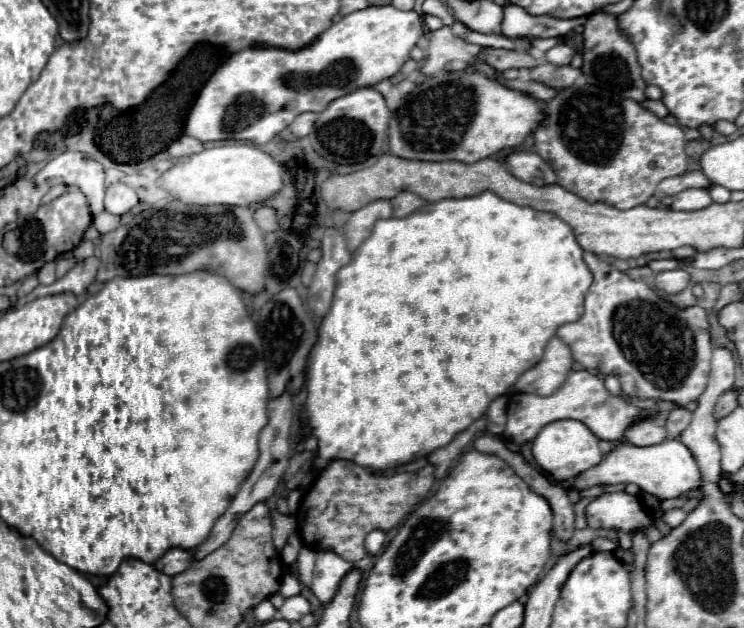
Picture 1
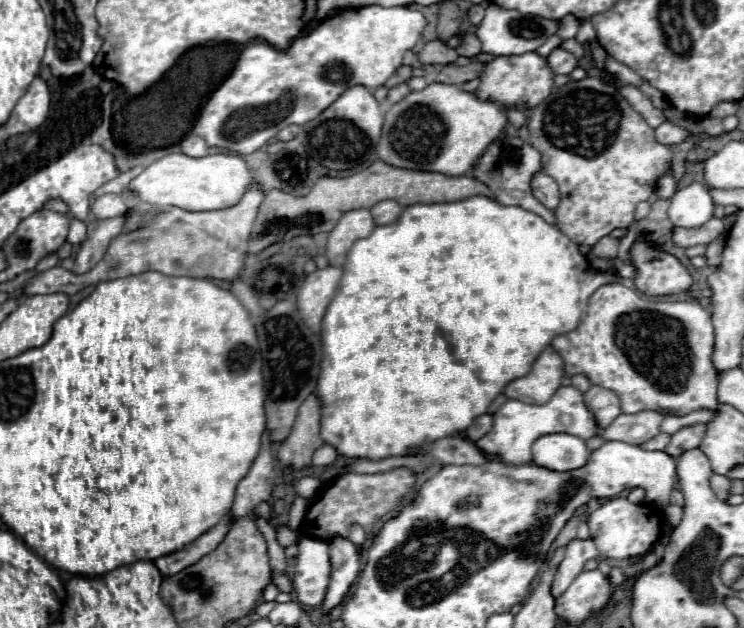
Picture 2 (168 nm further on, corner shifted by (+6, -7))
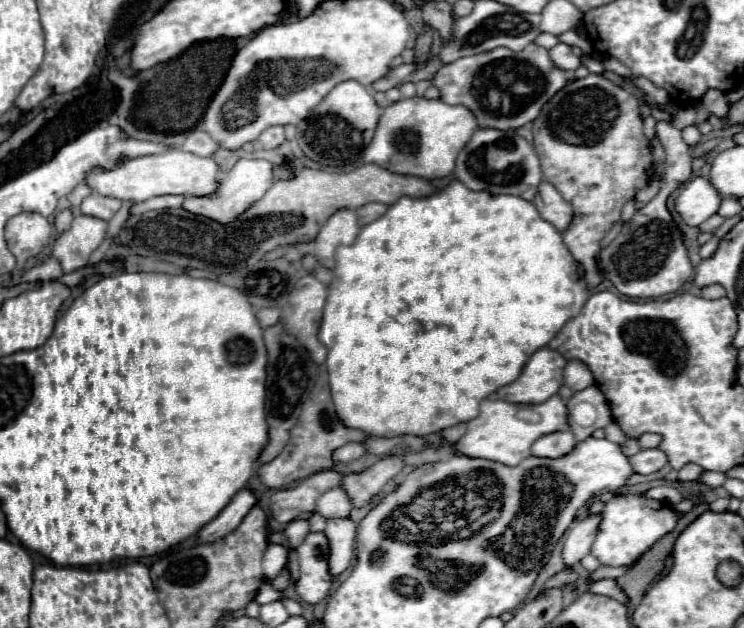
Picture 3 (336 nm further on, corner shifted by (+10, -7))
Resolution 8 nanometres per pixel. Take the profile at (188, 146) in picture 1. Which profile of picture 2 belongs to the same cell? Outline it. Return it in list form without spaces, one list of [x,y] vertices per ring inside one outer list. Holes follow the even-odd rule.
[[[190,134],[190,136],[186,136],[186,140],[182,140],[180,152],[186,156],[192,156],[192,158],[200,158],[200,156],[208,154],[208,146],[200,136]]]

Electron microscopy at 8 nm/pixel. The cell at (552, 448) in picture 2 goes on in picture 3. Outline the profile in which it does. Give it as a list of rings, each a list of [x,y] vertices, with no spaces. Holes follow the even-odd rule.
[[[552,432],[546,436],[540,436],[530,452],[534,456],[546,456],[546,458],[554,458],[554,456],[564,456],[566,452],[570,452],[570,448],[574,448],[576,438],[572,432]]]

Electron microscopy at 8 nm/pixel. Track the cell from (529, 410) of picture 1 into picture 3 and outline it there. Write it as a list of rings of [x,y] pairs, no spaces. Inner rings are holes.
[[[558,394],[536,406],[510,404],[504,400],[482,400],[478,418],[466,424],[466,434],[454,444],[454,450],[464,456],[486,458],[506,466],[518,466],[526,456],[530,456],[530,446],[540,436],[568,430],[566,412],[566,400],[562,400]]]

